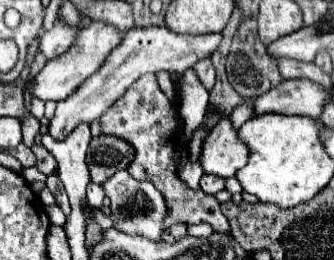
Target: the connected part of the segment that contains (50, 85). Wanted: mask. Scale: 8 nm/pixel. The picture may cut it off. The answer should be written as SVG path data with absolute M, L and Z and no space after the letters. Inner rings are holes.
M92 21L90 25L86 25L82 29L82 33L78 33L76 39L78 41L74 41L72 47L64 55L60 55L54 61L48 61L36 77L26 79L24 89L28 89L32 97L38 97L42 101L62 101L68 95L72 95L78 89L78 85L82 85L82 81L86 81L86 77L90 77L92 73L96 73L100 69L102 61L106 61L110 51L122 41L122 35L114 25L108 25L102 21Z

